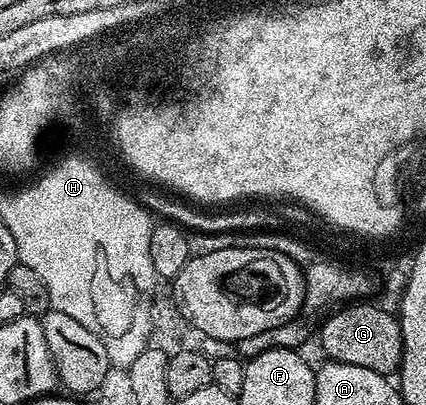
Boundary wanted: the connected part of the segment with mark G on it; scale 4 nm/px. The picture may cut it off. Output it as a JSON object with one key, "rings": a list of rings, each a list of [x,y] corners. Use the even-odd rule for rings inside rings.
{"rings":[[[356,301],[328,314],[318,328],[318,339],[328,360],[361,365],[361,369],[373,369],[373,373],[388,377],[394,376],[399,370],[403,356],[401,325],[394,314],[386,312],[374,302]]]}

